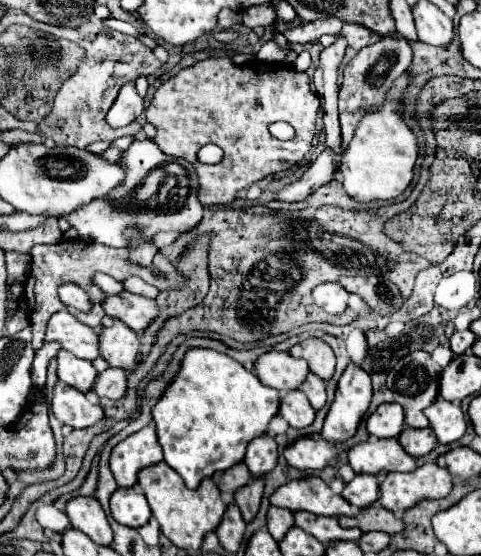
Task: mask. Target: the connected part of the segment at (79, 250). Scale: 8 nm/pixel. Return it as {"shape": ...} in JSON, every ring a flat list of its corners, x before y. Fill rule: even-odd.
{"shape":[[61,240,59,244,53,244,53,246,33,246,31,252,31,274,25,282,25,300,27,300,27,306,29,306,29,320,31,320,31,328,33,328,33,348,39,350,43,346,43,338,45,338,45,326,47,326,47,320,51,318,51,314,59,312,59,308,63,306,59,302,59,296,57,296,57,288,61,284,67,284,67,282,75,282,75,284,83,284,83,288,87,290,87,294,91,296,93,300,93,310,91,312,79,312,75,308,69,308,69,312,83,324,87,326,103,326,103,300,105,300,105,294,101,292,101,288,93,282,93,276,95,272,103,272,103,274,109,274,113,276,115,280,123,282,127,280,129,276,139,276,141,280,145,280,147,284,153,284,157,286,159,290,165,290,165,288,171,288,175,286,175,282,179,280,179,272,177,268,167,262,163,258,163,254,159,252,155,258,153,258,153,270,159,272,159,276,155,276,151,272,151,268,141,268,141,266,127,266,127,250,125,248,111,248,111,246,105,246,105,244,97,244,97,242,83,242,83,240]]}

